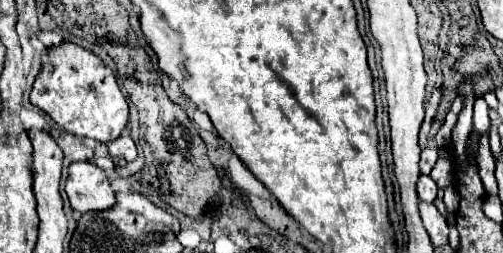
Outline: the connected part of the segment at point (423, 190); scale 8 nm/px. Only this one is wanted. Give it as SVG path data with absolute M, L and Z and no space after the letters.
M420 175L420 179L418 179L418 197L426 203L434 203L436 193L438 193L436 183L428 175Z

